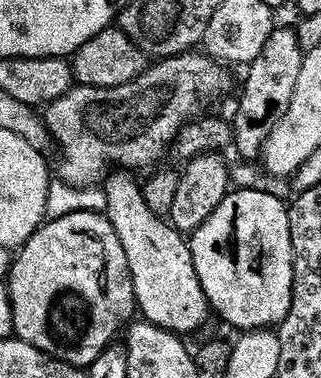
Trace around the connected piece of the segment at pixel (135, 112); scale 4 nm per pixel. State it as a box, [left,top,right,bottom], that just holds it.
[42,51,232,189]

